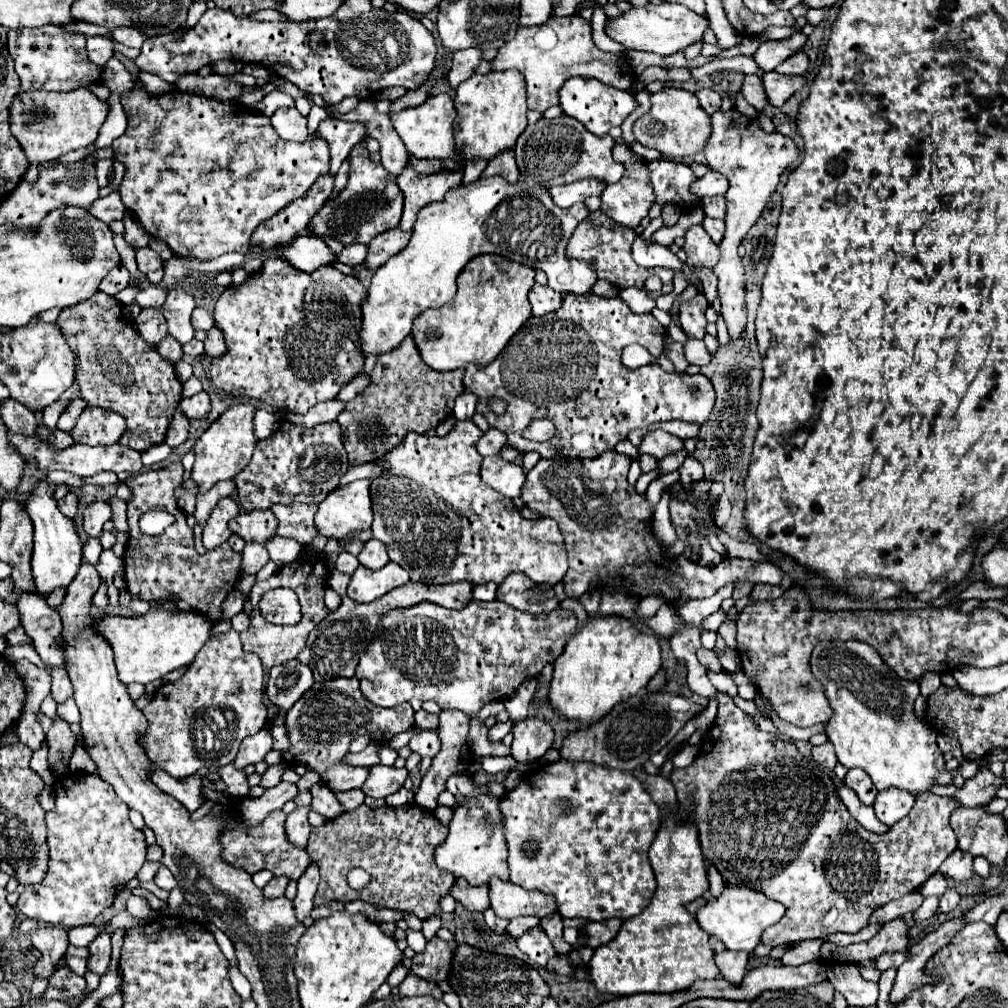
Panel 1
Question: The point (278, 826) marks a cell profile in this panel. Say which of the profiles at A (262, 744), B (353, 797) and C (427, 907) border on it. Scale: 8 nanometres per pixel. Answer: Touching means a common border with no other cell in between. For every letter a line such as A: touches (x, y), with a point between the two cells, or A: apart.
A: apart
B: apart
C: touches (308, 855)

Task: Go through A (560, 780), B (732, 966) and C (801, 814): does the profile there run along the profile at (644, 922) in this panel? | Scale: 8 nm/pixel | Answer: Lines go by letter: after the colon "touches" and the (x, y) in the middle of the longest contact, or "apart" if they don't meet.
A: touches (652, 870)
B: touches (716, 965)
C: touches (697, 836)

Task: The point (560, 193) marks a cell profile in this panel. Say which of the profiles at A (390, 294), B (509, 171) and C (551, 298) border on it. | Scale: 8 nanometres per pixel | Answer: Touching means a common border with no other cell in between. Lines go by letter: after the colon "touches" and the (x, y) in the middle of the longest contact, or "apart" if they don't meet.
A: touches (563, 208)
B: apart
C: apart

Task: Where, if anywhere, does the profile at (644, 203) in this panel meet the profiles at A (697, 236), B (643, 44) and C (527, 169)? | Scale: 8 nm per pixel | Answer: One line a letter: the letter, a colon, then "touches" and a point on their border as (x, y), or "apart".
A: apart
B: apart
C: touches (616, 162)

